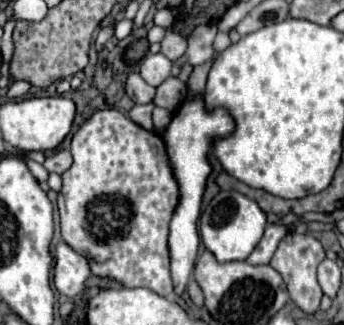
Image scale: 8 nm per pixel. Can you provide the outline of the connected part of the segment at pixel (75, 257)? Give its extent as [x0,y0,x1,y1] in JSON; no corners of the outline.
[53,242,91,298]

